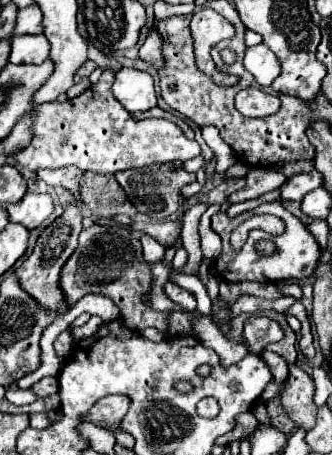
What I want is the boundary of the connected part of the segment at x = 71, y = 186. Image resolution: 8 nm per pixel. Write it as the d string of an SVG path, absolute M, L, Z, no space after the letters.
M62 166L62 168L54 168L54 170L38 170L38 178L42 178L46 184L50 186L64 186L74 198L78 194L78 178L80 178L80 170L76 170L74 166Z

